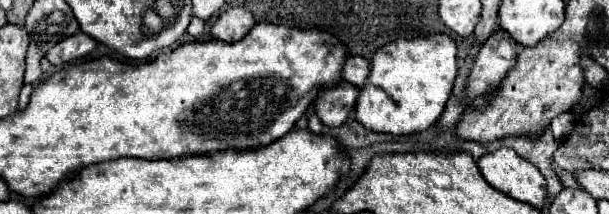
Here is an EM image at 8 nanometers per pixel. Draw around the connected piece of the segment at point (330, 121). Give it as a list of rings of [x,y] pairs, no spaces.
[[[342,80],[334,90],[324,90],[316,98],[316,114],[318,118],[330,126],[342,126],[352,114],[354,114],[354,104],[358,100],[360,88]]]

